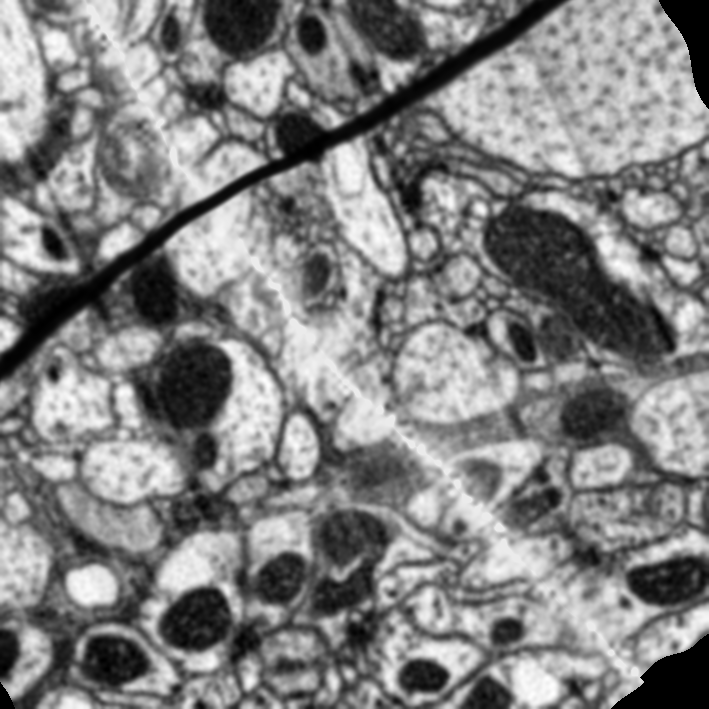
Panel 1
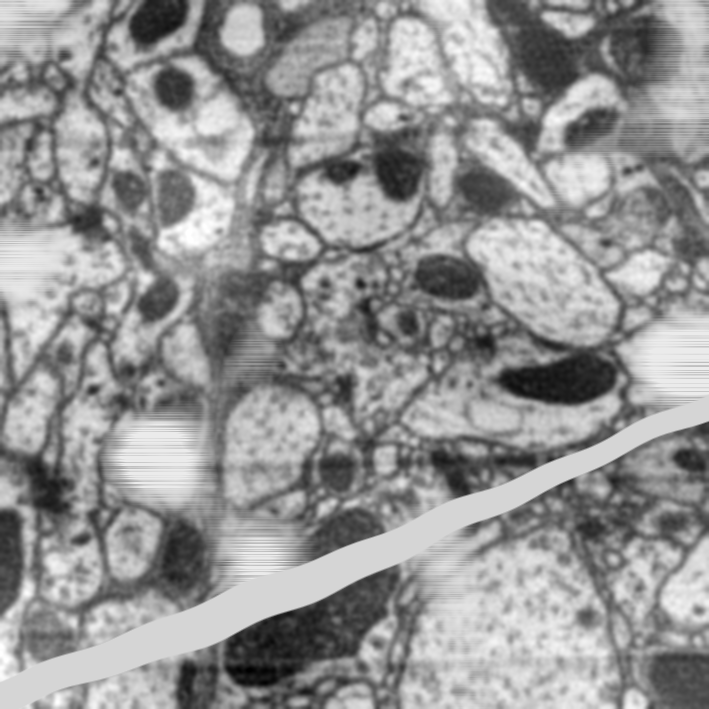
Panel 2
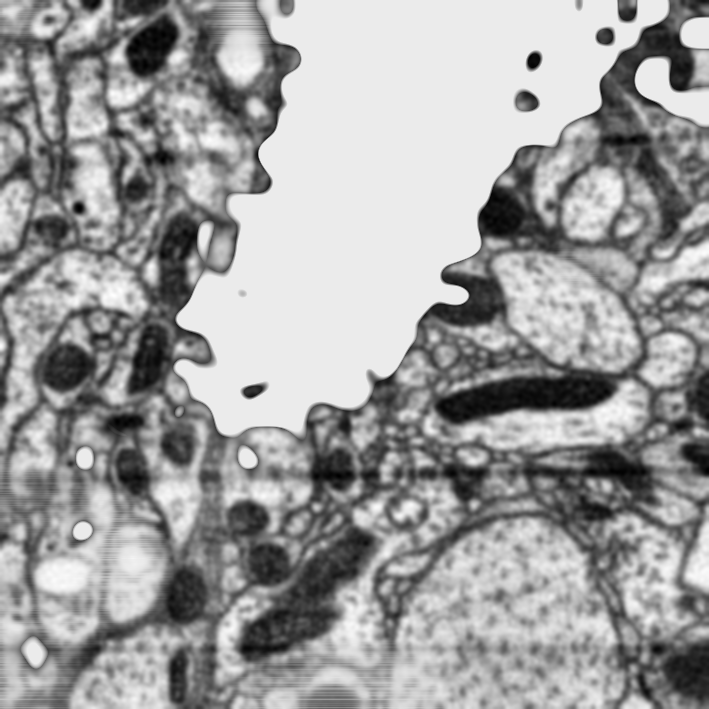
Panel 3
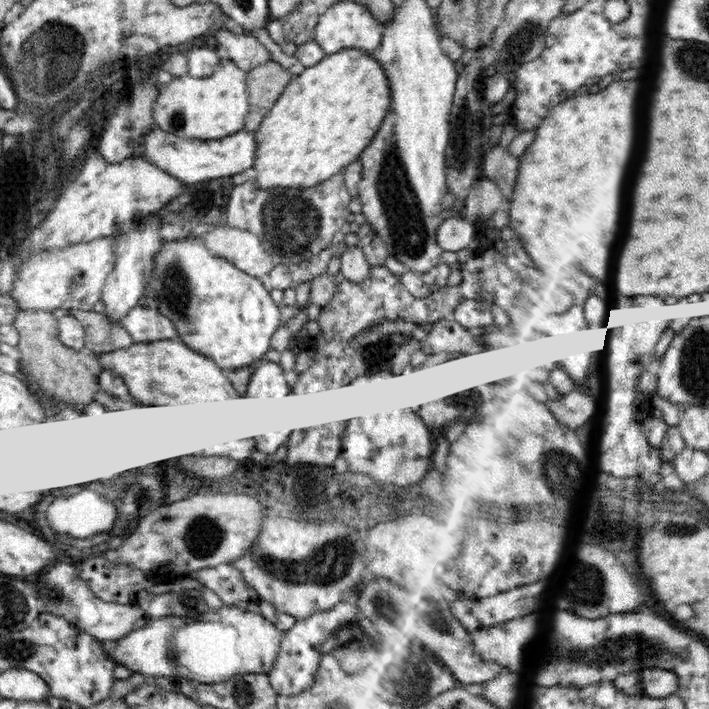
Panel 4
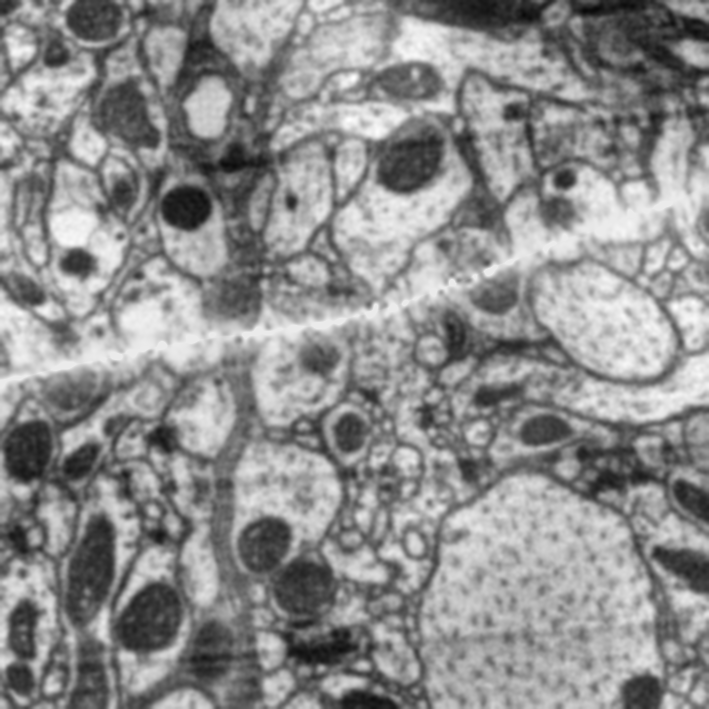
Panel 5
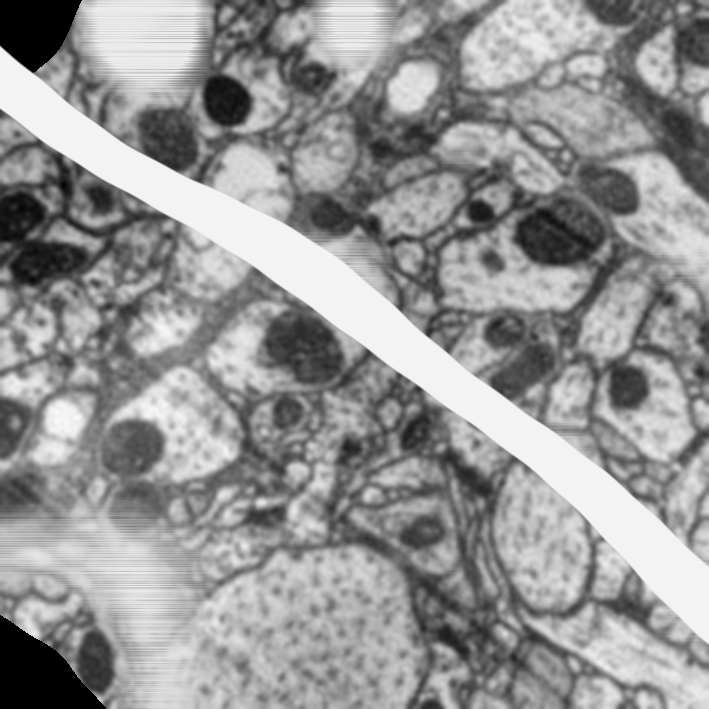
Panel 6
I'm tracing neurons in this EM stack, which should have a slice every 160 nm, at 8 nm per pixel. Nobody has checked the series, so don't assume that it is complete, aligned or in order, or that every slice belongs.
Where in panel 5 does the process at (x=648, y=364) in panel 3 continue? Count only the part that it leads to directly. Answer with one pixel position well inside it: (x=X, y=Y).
(x=699, y=326)

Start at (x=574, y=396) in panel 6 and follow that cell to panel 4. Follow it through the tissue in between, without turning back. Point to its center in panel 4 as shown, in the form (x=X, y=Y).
(x=194, y=160)

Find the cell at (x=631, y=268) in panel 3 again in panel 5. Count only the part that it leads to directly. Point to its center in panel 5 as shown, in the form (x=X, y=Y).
(x=628, y=261)

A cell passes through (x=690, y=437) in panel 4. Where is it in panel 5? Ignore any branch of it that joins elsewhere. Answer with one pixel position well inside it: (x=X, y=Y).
(x=303, y=705)

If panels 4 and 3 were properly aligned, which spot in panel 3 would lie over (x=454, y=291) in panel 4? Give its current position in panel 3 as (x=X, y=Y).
(x=411, y=450)

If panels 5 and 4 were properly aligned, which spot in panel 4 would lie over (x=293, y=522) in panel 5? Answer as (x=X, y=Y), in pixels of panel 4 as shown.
(x=554, y=446)

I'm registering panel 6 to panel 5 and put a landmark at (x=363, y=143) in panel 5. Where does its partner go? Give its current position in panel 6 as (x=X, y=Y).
(x=524, y=193)

